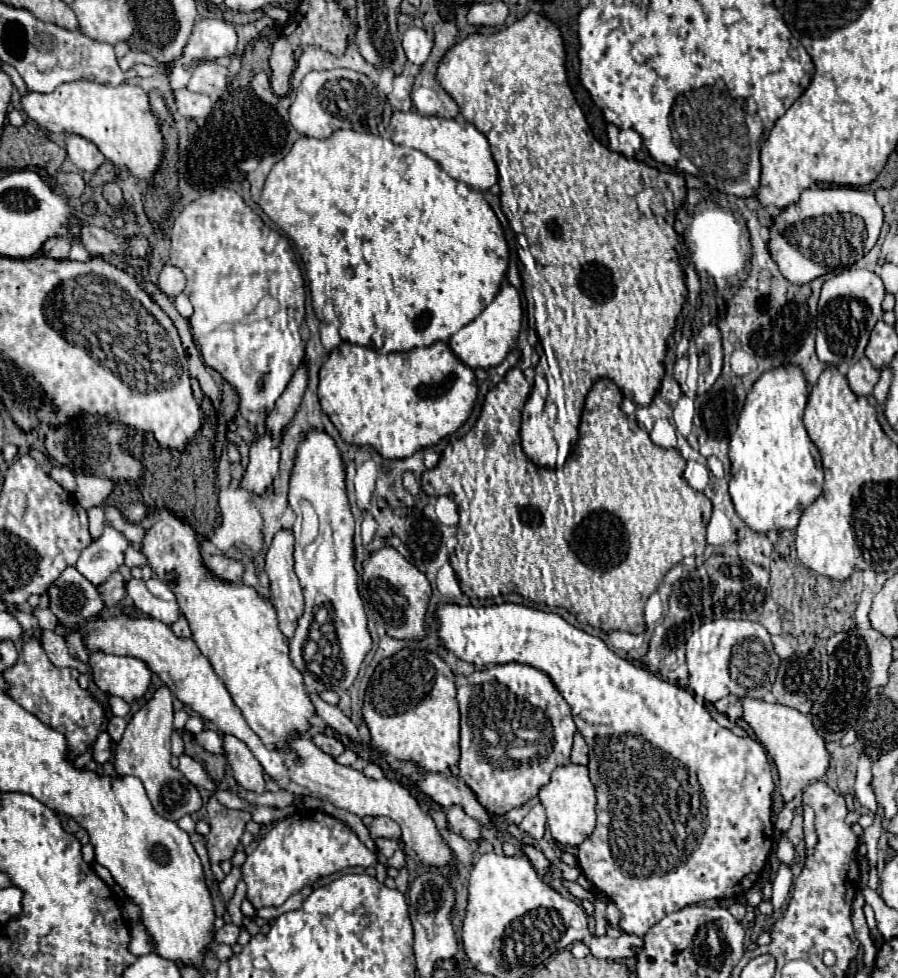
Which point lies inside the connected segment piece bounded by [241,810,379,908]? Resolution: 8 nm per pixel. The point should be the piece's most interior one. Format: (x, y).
(298, 850)

